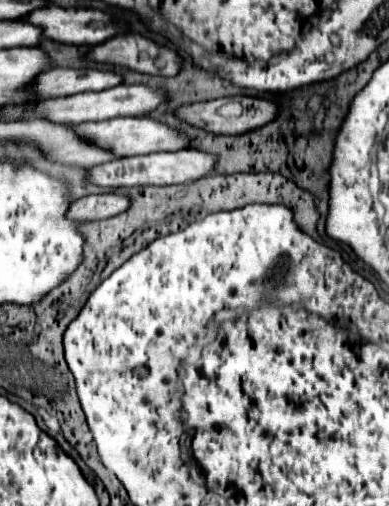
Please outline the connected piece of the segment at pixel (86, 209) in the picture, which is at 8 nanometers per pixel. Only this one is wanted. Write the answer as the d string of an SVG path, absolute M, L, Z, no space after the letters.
M99 194L99 196L85 196L71 204L69 218L89 222L89 220L105 220L129 210L131 198L123 194Z

